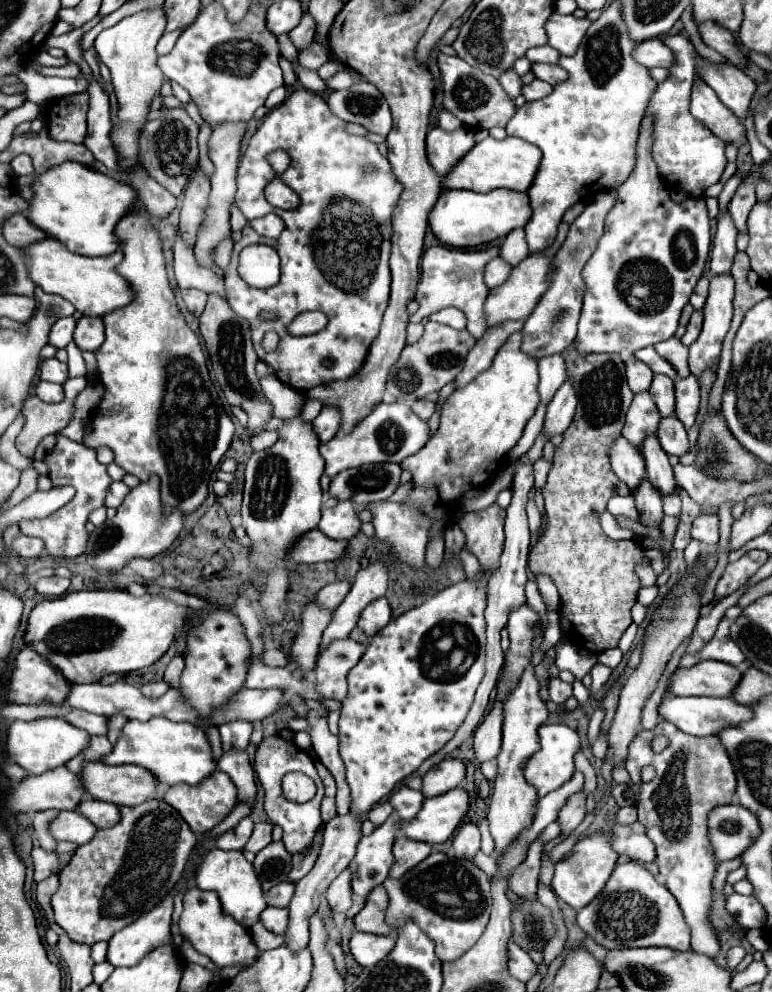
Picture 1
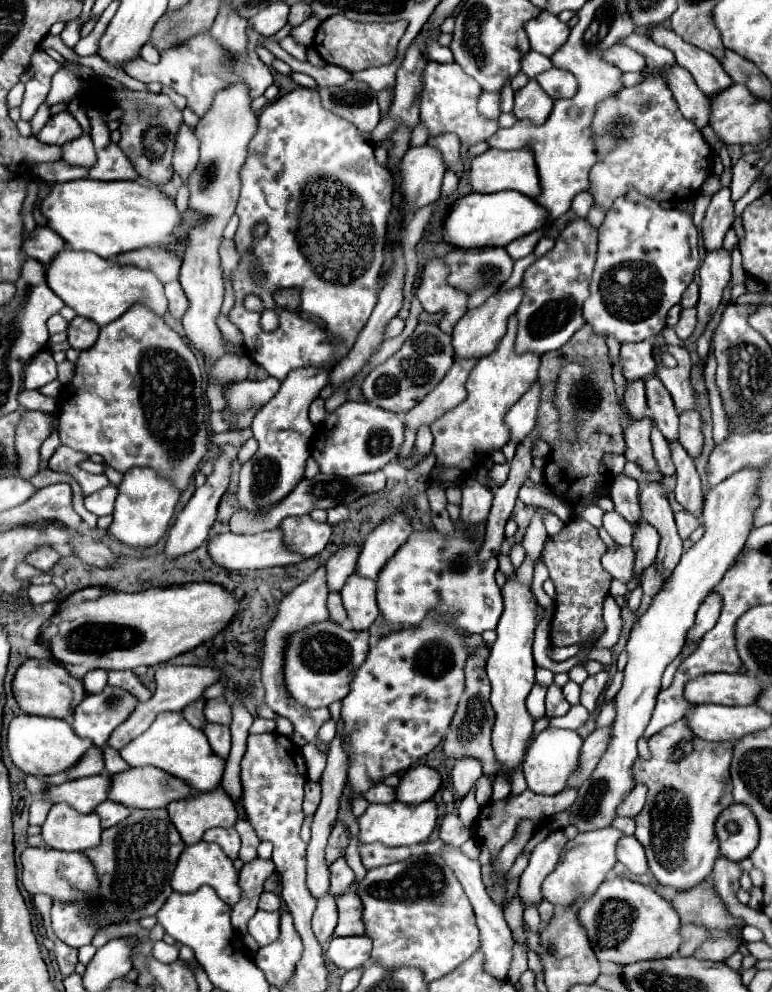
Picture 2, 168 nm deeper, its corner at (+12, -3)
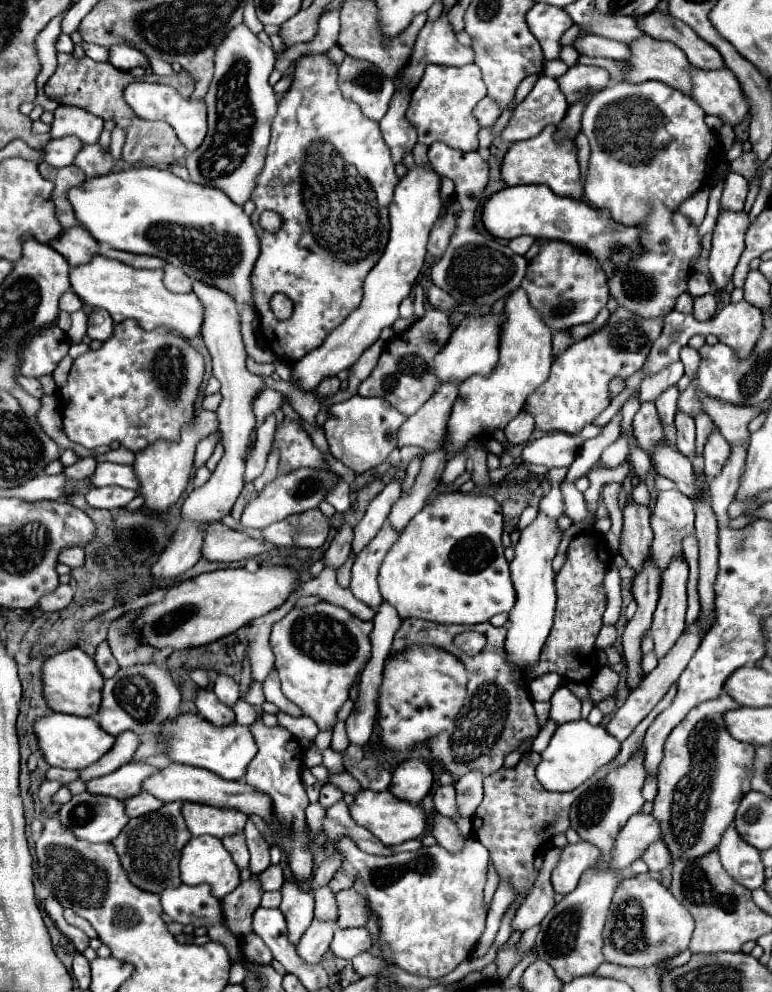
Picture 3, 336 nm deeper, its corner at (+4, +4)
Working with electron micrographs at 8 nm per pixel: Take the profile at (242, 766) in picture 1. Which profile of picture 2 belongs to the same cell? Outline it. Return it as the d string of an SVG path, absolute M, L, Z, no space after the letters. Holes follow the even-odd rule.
M206 722L202 726L202 732L206 734L212 750L220 756L220 758L228 758L230 754L230 728L224 724L212 724Z

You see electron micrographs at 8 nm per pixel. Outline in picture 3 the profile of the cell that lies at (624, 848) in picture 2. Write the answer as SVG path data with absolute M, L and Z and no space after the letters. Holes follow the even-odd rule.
M656 841L656 845L650 845L644 853L642 853L642 857L640 857L646 865L648 865L648 869L650 871L662 871L664 867L668 867L668 863L670 863L670 851L668 851L668 847L664 845L664 841Z

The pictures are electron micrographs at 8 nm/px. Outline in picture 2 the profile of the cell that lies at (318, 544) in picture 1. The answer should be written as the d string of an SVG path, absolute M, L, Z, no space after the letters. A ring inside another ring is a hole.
M280 530L260 532L260 534L216 534L208 542L208 554L214 564L224 566L228 570L252 570L252 568L268 568L268 566L288 566L302 560L302 556L296 556L294 552L286 552L284 542L280 540Z

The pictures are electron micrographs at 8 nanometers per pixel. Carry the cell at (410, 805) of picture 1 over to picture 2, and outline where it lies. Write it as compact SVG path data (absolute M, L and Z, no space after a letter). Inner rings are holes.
M374 784L370 790L366 790L364 794L362 794L368 802L380 802L380 804L390 804L390 802L394 802L396 800L396 792L394 792L394 788L390 788L390 786L386 786L386 784Z

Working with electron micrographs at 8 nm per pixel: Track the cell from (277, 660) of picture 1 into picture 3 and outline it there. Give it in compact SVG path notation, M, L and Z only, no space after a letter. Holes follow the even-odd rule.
M132 731L120 733L120 737L116 737L112 749L104 757L100 757L100 761L96 761L94 765L90 765L90 767L80 771L82 781L108 775L108 773L116 771L118 767L130 763L134 753L136 753L136 749L138 749L138 745L140 745L140 735L136 735Z

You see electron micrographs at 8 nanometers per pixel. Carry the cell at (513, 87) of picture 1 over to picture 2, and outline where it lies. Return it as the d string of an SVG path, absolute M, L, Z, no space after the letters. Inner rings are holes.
M482 92L480 100L478 100L478 112L488 120L498 120L498 116L500 116L500 94Z

